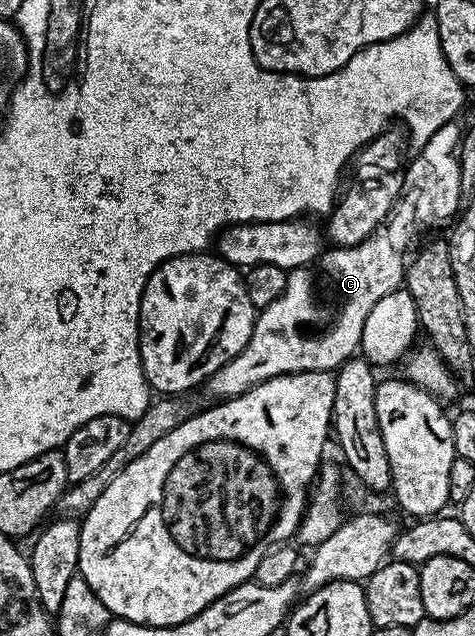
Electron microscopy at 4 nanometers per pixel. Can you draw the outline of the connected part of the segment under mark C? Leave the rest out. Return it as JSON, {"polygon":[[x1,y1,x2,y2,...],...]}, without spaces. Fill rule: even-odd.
{"polygon":[[391,213,371,235,359,241,359,245,334,246,332,249,322,250,312,265,293,268,287,277,287,289,283,289,283,297,260,308,259,314,254,318,251,341,247,341,243,353,227,361,227,365,223,365,210,379,205,380,204,390,209,390,214,395,214,400,224,401,234,399,235,396,250,391,255,385,280,375,294,375,304,371,336,372,342,363,354,358,356,351,353,350,361,343,361,334,365,331,369,314,378,310,381,299,387,297,387,293,398,290,404,284,407,266,405,251,426,231,423,225,403,221]]}

